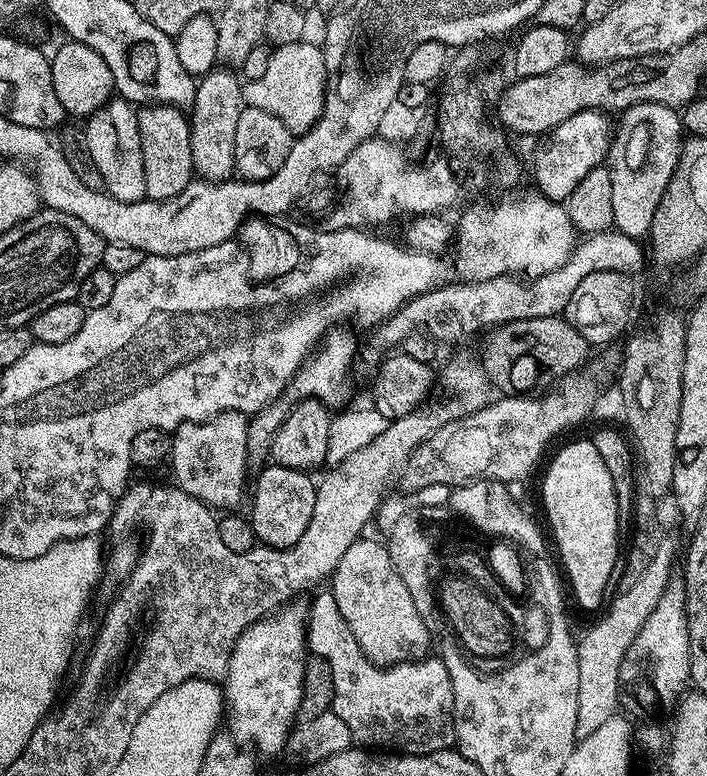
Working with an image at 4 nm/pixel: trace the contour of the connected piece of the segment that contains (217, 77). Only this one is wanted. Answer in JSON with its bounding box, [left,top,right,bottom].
[190,66,245,182]

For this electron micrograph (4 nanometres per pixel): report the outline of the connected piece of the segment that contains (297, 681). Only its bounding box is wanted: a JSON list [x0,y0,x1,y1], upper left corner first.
[222,602,308,757]

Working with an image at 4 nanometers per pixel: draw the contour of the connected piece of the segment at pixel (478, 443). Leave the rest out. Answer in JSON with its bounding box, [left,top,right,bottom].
[402,370,600,490]

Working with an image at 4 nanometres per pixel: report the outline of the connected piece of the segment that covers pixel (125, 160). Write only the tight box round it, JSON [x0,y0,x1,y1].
[82,98,146,202]

